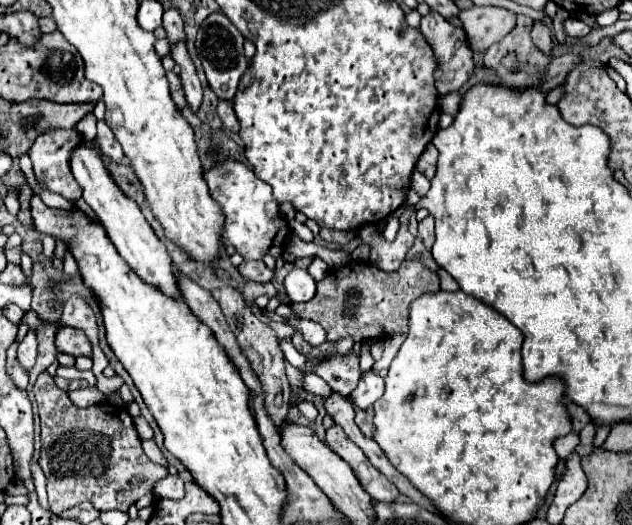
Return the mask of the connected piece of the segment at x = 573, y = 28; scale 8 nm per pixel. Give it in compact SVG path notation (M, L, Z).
M576 17L566 19L566 21L564 21L564 29L566 29L566 33L568 33L570 37L584 37L584 35L590 33L590 27L588 27L584 21L576 19Z

